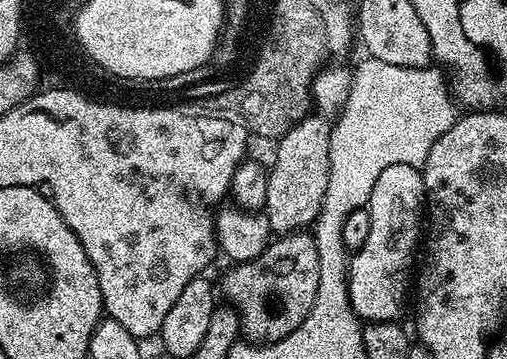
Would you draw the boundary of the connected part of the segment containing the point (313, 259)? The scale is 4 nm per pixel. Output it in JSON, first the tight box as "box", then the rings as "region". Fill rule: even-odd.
{"box":[220,229,320,343],"region":[[[306,229],[291,231],[289,235],[278,235],[267,245],[264,253],[260,253],[260,257],[252,261],[235,263],[227,268],[226,276],[222,279],[222,287],[220,283],[220,295],[221,298],[223,295],[226,298],[223,300],[237,311],[242,326],[241,334],[251,343],[275,343],[288,337],[292,329],[300,329],[320,289],[320,253],[316,253],[313,234]]]}

